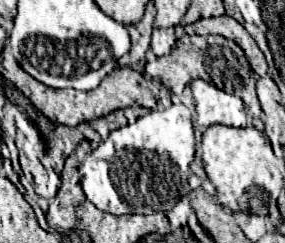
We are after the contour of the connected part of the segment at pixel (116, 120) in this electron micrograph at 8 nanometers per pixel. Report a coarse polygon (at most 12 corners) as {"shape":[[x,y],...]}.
{"shape":[[121,109],[90,122],[98,136],[98,144],[90,142],[97,148],[102,139],[110,132],[127,125]]}

